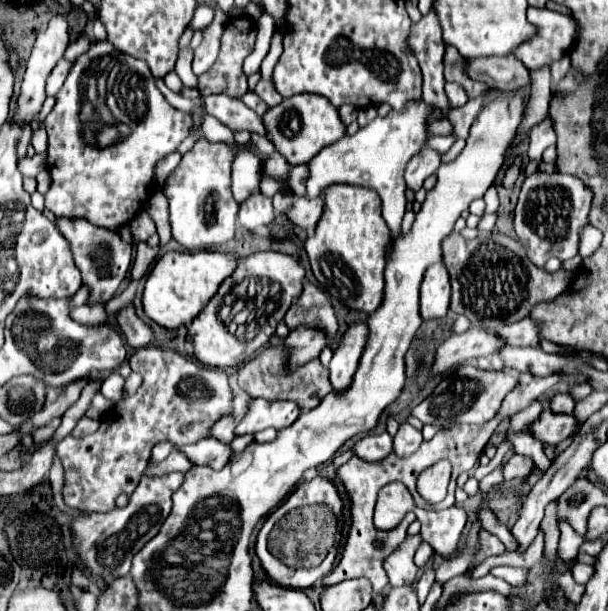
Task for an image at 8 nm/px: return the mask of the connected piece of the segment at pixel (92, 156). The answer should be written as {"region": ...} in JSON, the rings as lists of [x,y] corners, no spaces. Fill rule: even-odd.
{"region":[[[104,39],[104,41],[94,41],[90,49],[74,61],[62,89],[56,95],[56,105],[44,121],[44,127],[48,133],[48,165],[46,167],[52,175],[52,185],[46,193],[46,207],[56,217],[82,217],[82,219],[88,219],[92,225],[118,229],[130,223],[134,215],[142,211],[142,207],[146,205],[146,199],[150,197],[154,189],[156,163],[162,157],[174,153],[178,145],[190,135],[192,117],[174,109],[164,99],[164,95],[156,87],[156,79],[152,77],[144,61],[116,51],[112,43]],[[98,97],[102,97],[106,103],[110,101],[108,105],[112,105],[110,111],[114,115],[114,121],[134,121],[130,135],[120,135],[118,139],[112,139],[112,143],[106,143],[102,147],[88,143],[88,135],[84,127],[84,123],[94,121],[96,125],[96,121],[100,121],[94,107],[90,107],[90,105],[98,105]]]}

